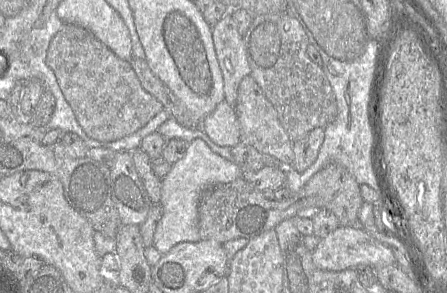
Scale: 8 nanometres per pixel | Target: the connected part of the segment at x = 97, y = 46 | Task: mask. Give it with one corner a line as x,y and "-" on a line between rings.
79,25
62,26
50,42
46,64
54,71
79,125
94,140
109,142
129,136
164,108
142,87
130,62
117,57
89,30

